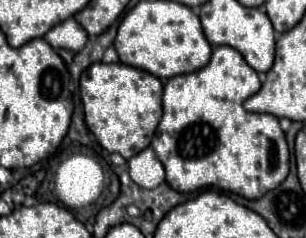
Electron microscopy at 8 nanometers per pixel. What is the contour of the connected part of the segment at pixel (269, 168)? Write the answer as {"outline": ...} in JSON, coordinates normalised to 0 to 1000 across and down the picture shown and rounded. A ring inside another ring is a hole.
{"outline":[[[709,197],[663,290],[546,340],[533,492],[493,626],[520,651],[559,794],[631,811],[663,786],[709,786],[801,836],[846,836],[931,761],[944,618],[912,500],[794,458],[794,424],[840,391],[846,366],[840,298],[761,197]]]}

